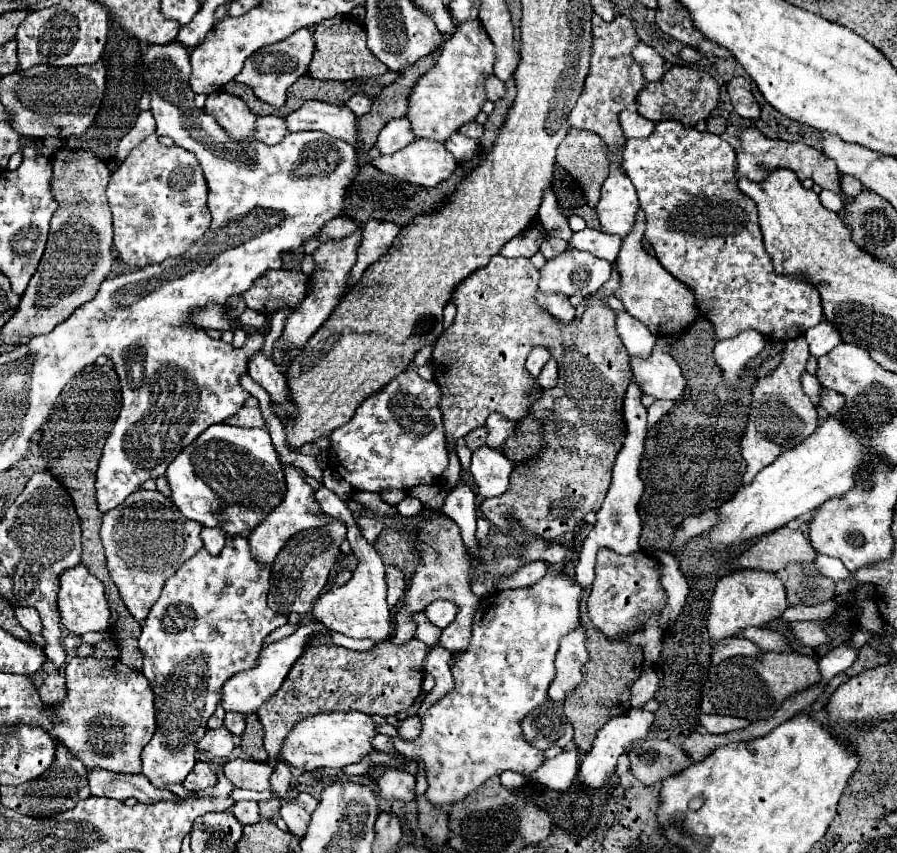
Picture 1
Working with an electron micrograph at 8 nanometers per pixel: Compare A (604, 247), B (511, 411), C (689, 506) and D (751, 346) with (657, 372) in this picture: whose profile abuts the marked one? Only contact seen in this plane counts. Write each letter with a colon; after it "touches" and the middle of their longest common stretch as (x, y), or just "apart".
A: apart
B: touches (629, 369)
C: touches (681, 373)
D: apart

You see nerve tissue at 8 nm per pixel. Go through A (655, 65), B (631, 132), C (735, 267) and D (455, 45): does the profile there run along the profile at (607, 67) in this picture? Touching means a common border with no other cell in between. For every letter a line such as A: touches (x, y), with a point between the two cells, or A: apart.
A: touches (636, 63)
B: touches (620, 123)
C: touches (622, 153)
D: apart

